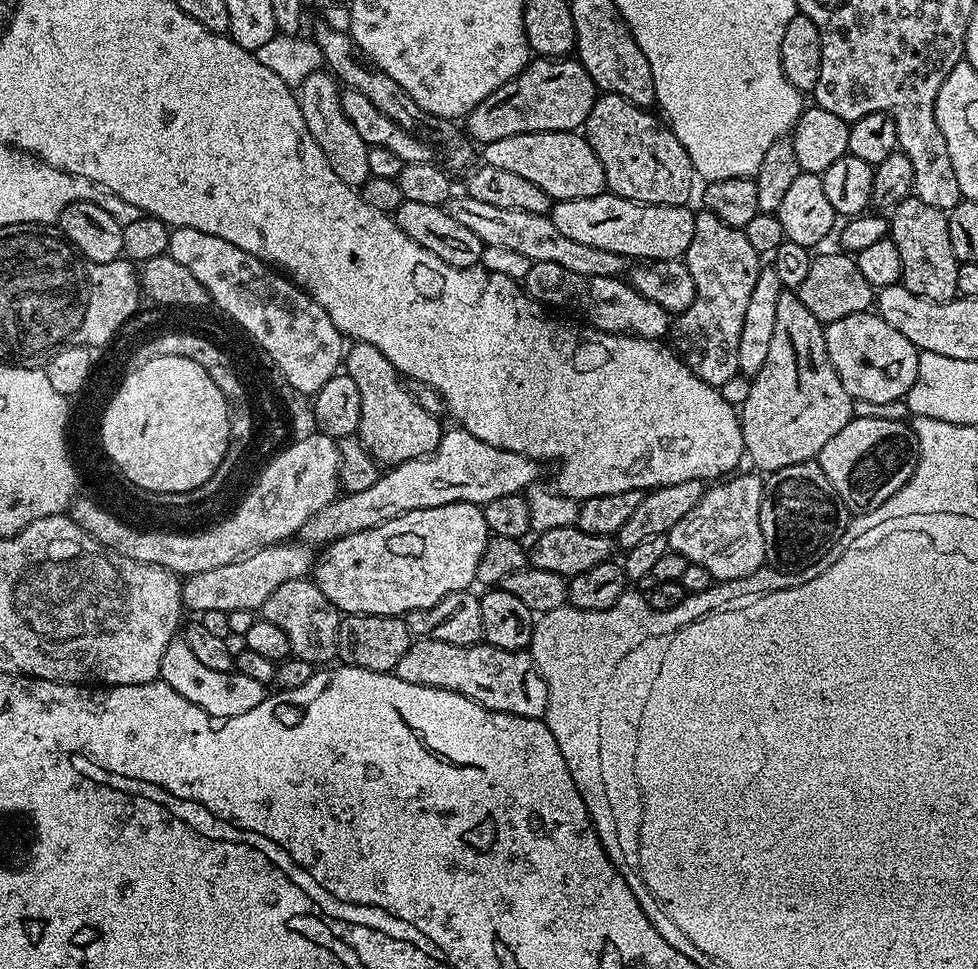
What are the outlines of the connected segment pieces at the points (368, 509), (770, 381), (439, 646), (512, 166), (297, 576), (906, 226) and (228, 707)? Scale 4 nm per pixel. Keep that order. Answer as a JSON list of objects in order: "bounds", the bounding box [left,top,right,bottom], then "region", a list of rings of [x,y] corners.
[{"bounds":[299,426,538,546],"region":[[[452,426],[449,432],[447,429],[441,435],[438,446],[432,451],[431,456],[419,456],[416,460],[407,460],[389,467],[385,471],[388,473],[385,476],[384,473],[377,475],[374,486],[370,486],[366,490],[337,495],[336,499],[322,510],[318,510],[300,527],[299,535],[305,536],[303,539],[309,545],[327,546],[333,544],[335,540],[346,538],[346,534],[358,534],[358,530],[370,530],[374,526],[378,526],[390,518],[398,518],[410,510],[426,510],[430,506],[446,506],[454,502],[470,502],[483,506],[494,502],[494,498],[502,498],[506,494],[523,493],[524,489],[537,479],[536,468],[538,468],[537,461],[530,460],[527,456],[508,452],[504,448],[495,448],[474,438],[474,434],[470,434],[464,428]]]},{"bounds":[738,290,854,473],"region":[[[785,290],[780,293],[780,297],[778,298],[778,322],[774,322],[774,334],[770,341],[770,350],[766,354],[766,362],[762,362],[762,370],[758,370],[758,374],[751,377],[750,394],[747,395],[744,404],[741,404],[738,408],[740,429],[742,430],[742,438],[744,439],[744,451],[747,459],[749,461],[752,459],[753,466],[751,467],[759,470],[761,473],[777,472],[786,466],[794,466],[798,462],[816,460],[820,455],[822,446],[826,446],[826,442],[830,442],[830,438],[834,438],[834,434],[838,434],[838,430],[842,430],[842,426],[846,426],[854,419],[854,411],[852,412],[854,401],[852,395],[848,393],[846,386],[842,386],[842,382],[830,362],[828,351],[826,350],[824,330],[825,325],[820,324],[818,318],[814,318],[814,314],[810,314],[810,310],[806,310],[806,306],[802,306],[802,302],[797,298],[795,291]]]},{"bounds":[394,639,548,720],"region":[[[413,639],[406,654],[398,658],[394,674],[402,678],[402,682],[454,690],[478,702],[490,712],[505,712],[539,720],[548,705],[548,687],[542,674],[536,669],[531,655],[524,650],[519,652],[502,650],[487,642],[454,646],[450,642]]]},{"bounds":[482,131,605,201],"region":[[[579,131],[514,134],[511,138],[501,138],[499,142],[483,145],[482,152],[484,164],[498,166],[502,170],[527,178],[534,182],[534,186],[546,190],[553,201],[605,195],[602,162],[598,162],[598,154],[594,154],[594,150]]]},{"bounds":[180,542,313,614],"region":[[[281,542],[272,544],[269,548],[259,548],[257,552],[250,552],[241,560],[230,562],[226,566],[218,566],[218,570],[206,570],[202,574],[194,574],[187,577],[180,585],[180,602],[185,609],[188,608],[193,614],[199,614],[206,610],[222,610],[230,613],[236,610],[246,610],[255,613],[266,602],[266,598],[270,598],[270,594],[274,594],[274,590],[278,586],[282,586],[282,582],[290,582],[291,580],[303,580],[309,575],[310,569],[313,567],[313,557],[308,557],[309,549],[303,543],[294,544],[295,542]]]},{"bounds":[890,198,960,304],"region":[[[915,198],[901,200],[890,212],[890,238],[902,257],[902,283],[906,290],[939,304],[957,299],[960,261],[956,259],[954,246],[950,246],[945,212]]]},{"bounds":[160,638,266,720],"region":[[[182,638],[172,640],[170,646],[166,646],[162,654],[160,679],[170,686],[170,690],[178,690],[186,702],[194,702],[194,706],[206,710],[208,716],[217,716],[223,720],[246,714],[246,710],[254,710],[254,706],[258,706],[258,702],[262,702],[266,695],[266,685],[254,682],[254,678],[246,678],[246,674],[235,670],[219,672],[202,666],[202,662],[194,658],[190,646],[186,646]]]}]

